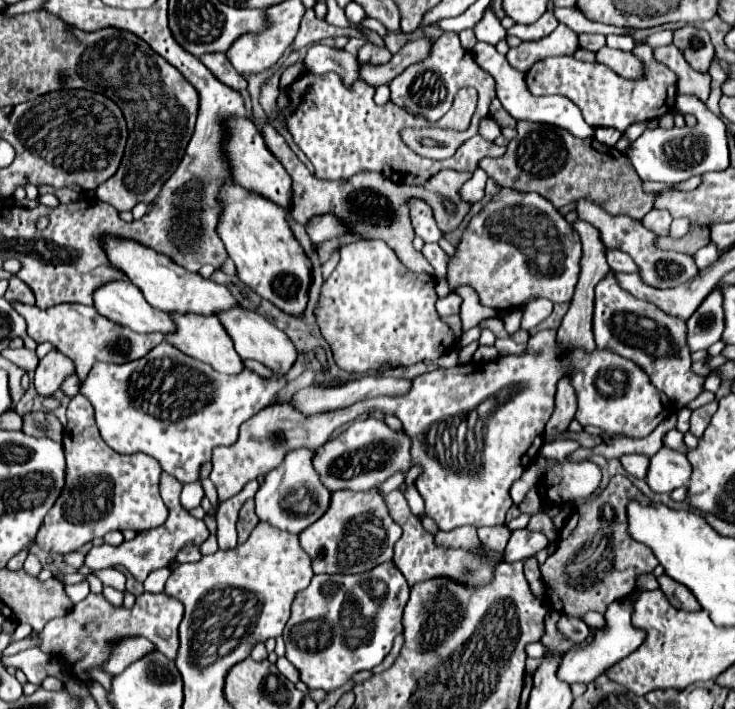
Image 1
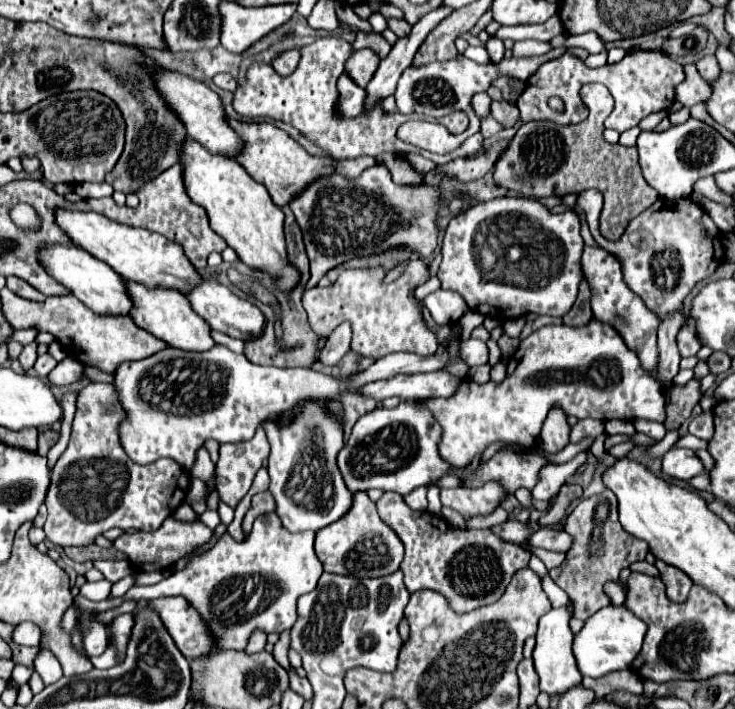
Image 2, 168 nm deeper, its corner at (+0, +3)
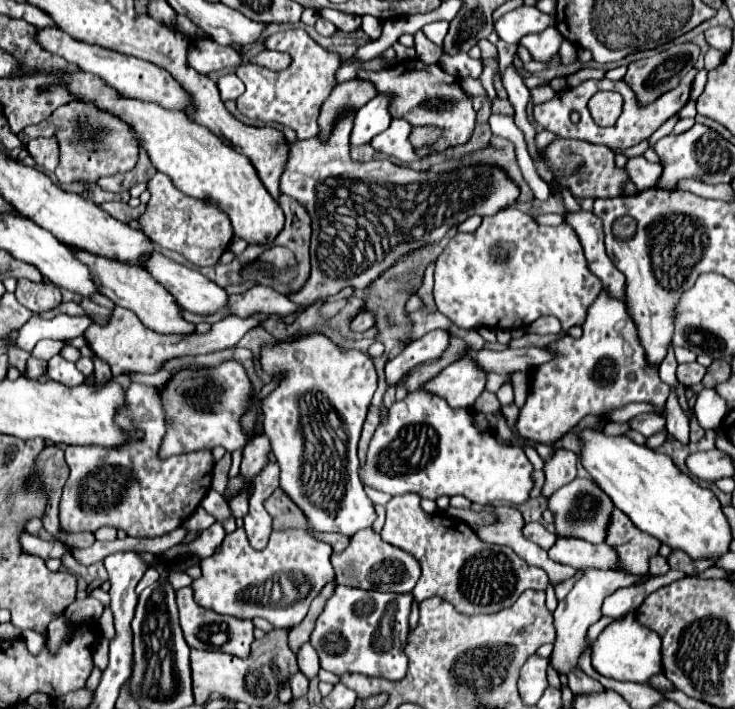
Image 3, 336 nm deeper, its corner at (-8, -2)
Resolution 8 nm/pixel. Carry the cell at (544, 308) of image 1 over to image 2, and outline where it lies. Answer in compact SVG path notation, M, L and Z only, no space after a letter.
M523 316L523 318L517 318L517 320L507 320L507 322L503 324L503 328L505 328L505 334L507 334L507 336L519 338L519 334L521 334L521 330L523 330L525 324L527 324L527 318Z

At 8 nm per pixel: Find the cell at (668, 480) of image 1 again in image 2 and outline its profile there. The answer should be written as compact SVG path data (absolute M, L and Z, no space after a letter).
M671 448L661 458L661 470L677 480L689 480L703 472L701 460L693 450L687 448Z

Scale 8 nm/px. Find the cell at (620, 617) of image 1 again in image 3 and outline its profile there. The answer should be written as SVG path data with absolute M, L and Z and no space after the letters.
M627 613L621 621L611 623L599 639L593 643L593 667L603 675L617 681L647 683L661 673L661 639L655 631L637 623L633 613Z

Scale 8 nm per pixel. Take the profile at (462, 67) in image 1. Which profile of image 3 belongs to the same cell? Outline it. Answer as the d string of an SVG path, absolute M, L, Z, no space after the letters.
M411 59L411 61L397 63L389 69L381 69L381 71L359 69L357 77L371 81L379 95L391 97L389 113L393 119L405 119L411 127L437 127L441 131L441 137L435 143L415 149L417 157L427 157L433 153L441 153L449 147L463 145L473 135L475 111L471 103L465 99L465 95L461 93L459 81L453 75L445 73L437 63L427 67L419 59Z

